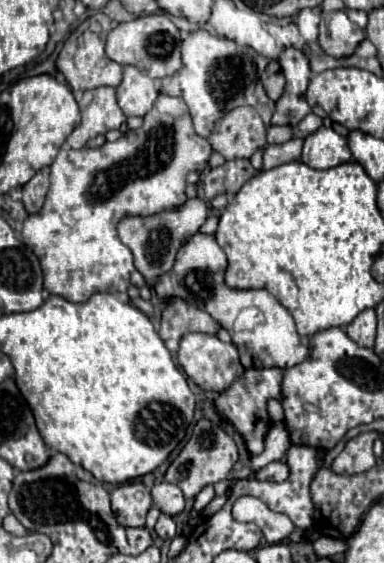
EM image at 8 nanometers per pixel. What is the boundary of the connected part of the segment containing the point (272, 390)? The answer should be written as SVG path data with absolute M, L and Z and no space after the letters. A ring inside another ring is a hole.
M248 368L248 370L244 370L240 380L236 380L228 390L224 390L216 398L216 408L242 434L246 448L252 454L260 454L264 450L264 440L266 440L266 434L268 434L268 428L270 428L270 416L268 416L268 410L266 410L266 402L268 402L268 398L278 398L278 400L282 398L280 382L282 382L282 370L280 368L266 368L266 370Z

